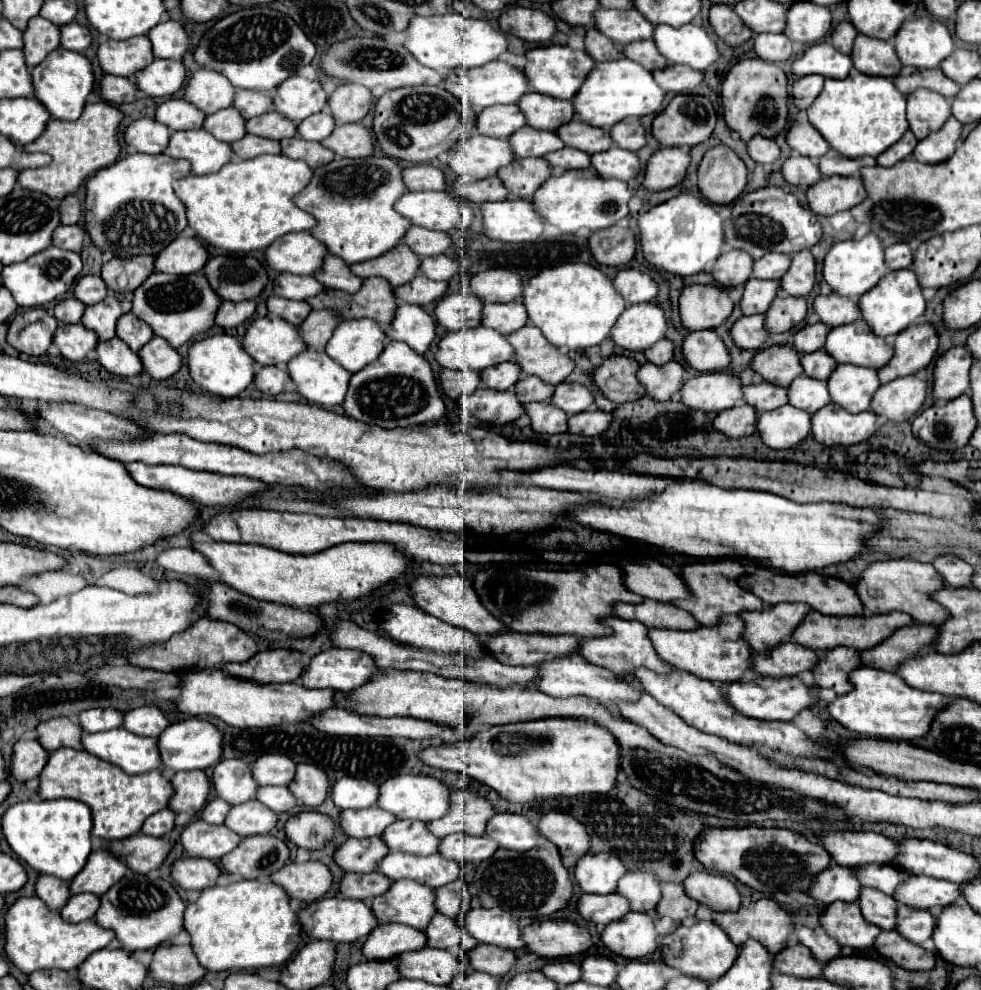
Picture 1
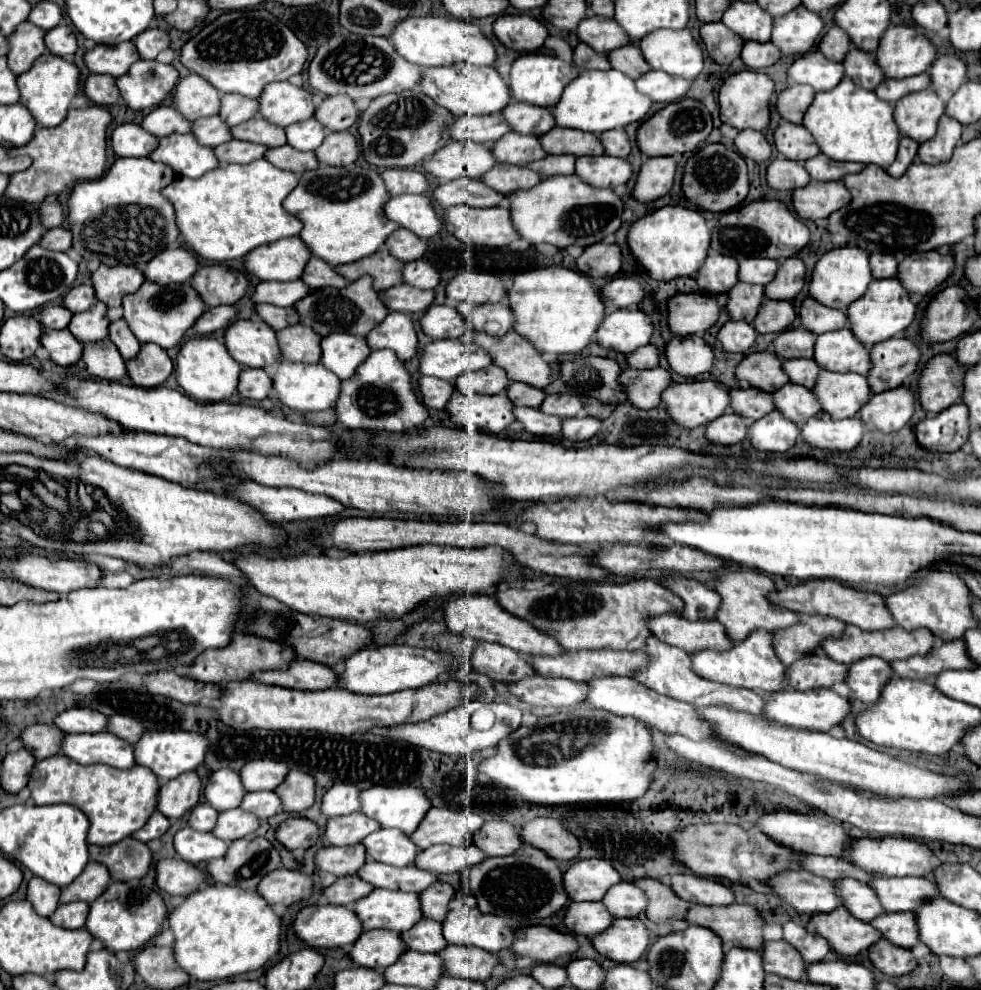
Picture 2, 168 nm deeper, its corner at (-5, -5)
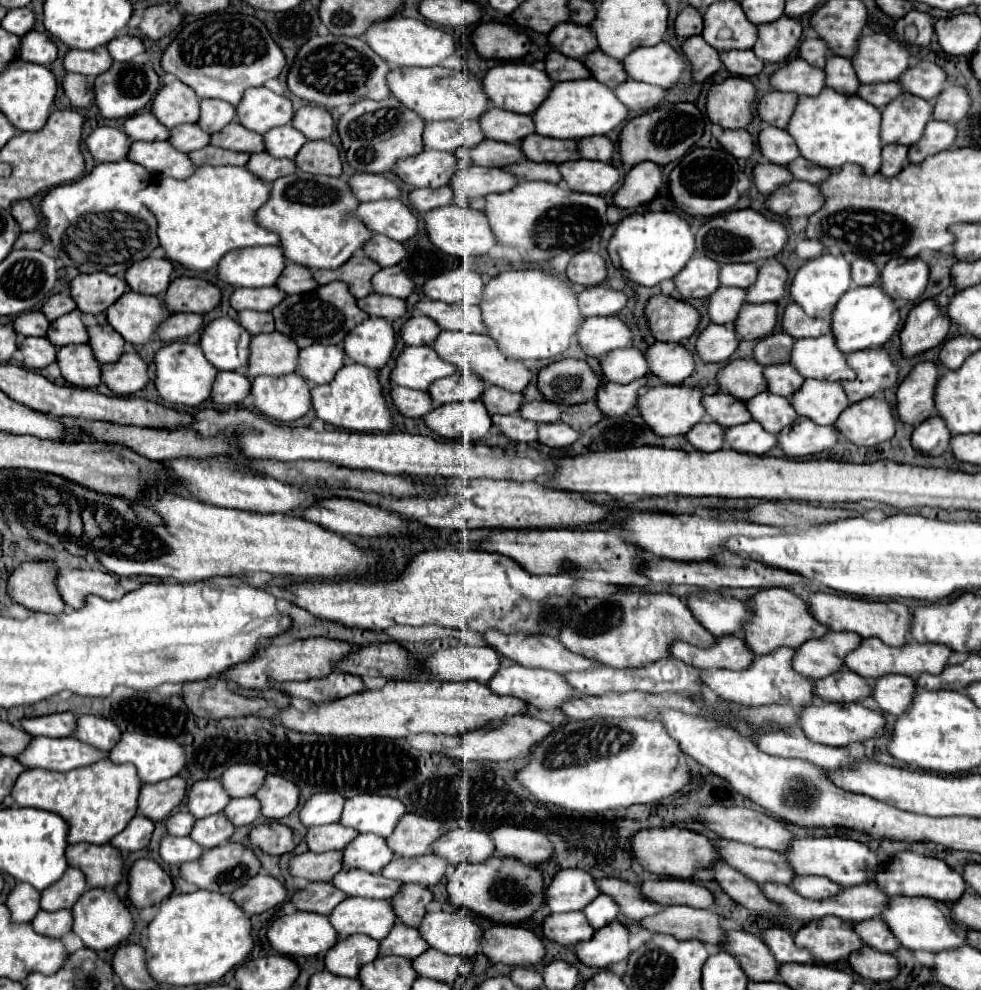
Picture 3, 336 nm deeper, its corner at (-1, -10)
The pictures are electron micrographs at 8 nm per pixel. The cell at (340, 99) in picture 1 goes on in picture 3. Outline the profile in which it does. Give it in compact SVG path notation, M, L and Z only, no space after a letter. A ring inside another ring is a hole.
M305 105L295 113L293 127L299 129L307 139L329 139L337 123L325 107Z

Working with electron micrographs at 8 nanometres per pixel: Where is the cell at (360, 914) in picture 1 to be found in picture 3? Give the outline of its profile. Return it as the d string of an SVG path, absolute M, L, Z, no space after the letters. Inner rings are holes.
M303 911L279 917L269 927L267 937L275 951L289 957L327 953L339 941L339 933L331 925L329 917Z

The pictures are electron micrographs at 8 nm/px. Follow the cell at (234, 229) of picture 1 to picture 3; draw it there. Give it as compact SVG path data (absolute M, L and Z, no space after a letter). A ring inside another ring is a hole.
M197 167L197 171L183 181L177 179L159 179L139 191L141 203L153 211L159 223L159 241L167 253L167 259L173 263L181 263L193 271L207 271L219 265L225 253L243 247L255 245L279 245L279 235L263 229L257 223L257 209L261 209L271 197L271 185L267 181L253 175L247 167Z

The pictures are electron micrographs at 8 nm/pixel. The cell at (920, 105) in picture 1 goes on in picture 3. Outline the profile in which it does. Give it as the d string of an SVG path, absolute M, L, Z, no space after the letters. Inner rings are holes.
M911 93L899 95L895 103L889 103L883 109L883 119L881 119L883 143L915 145L921 139L931 115L933 115L933 105L929 101L915 97Z

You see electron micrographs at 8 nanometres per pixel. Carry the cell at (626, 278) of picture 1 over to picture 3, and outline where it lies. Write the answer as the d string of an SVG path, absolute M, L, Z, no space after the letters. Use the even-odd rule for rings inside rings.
M595 285L579 293L579 309L585 317L617 315L627 305L627 295L607 285Z

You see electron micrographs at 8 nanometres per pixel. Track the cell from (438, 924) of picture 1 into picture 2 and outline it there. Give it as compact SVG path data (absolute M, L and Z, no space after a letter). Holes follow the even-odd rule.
M421 918L411 930L403 932L401 938L409 950L419 950L419 952L441 952L447 946L441 922L427 918Z

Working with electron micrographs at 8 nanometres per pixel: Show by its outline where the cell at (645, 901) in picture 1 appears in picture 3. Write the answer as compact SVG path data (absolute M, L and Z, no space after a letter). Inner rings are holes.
M599 895L593 903L589 903L583 913L587 915L587 919L591 919L591 925L595 929L611 923L617 919L619 915L619 905L611 895Z

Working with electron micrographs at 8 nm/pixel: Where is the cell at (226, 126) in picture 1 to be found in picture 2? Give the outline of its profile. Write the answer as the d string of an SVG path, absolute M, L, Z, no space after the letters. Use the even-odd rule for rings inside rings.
M209 116L209 118L199 118L191 124L191 134L199 140L199 144L215 148L223 142L231 140L227 124L219 116Z

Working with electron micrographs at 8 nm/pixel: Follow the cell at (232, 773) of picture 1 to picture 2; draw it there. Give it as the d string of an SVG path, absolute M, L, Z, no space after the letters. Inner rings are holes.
M217 770L211 774L211 778L205 784L205 802L213 806L217 812L237 808L241 804L241 798L245 794L241 778L233 770Z

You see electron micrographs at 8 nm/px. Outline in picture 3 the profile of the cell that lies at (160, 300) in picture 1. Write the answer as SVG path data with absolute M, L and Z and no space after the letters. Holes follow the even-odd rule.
M135 291L125 293L107 309L109 325L133 345L147 345L157 339L159 325L171 315L161 297L147 297Z

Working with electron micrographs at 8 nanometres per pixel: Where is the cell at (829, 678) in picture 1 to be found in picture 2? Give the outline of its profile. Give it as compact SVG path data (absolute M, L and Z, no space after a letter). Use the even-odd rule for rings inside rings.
M863 658L849 666L847 684L855 690L857 698L865 704L879 702L883 682L891 678L891 664L881 658Z

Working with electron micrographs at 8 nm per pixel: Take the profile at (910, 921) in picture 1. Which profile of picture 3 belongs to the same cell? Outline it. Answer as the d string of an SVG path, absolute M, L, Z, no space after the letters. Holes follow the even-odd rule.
M883 917L881 919L867 919L863 923L855 923L855 931L859 933L859 937L863 939L865 945L871 945L879 951L893 953L899 949L899 941L891 933L891 929L883 921Z

